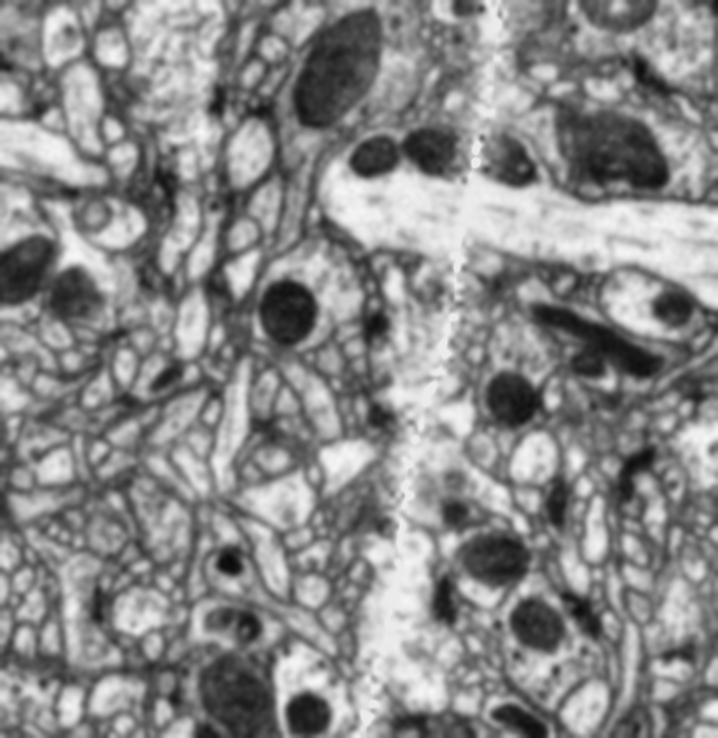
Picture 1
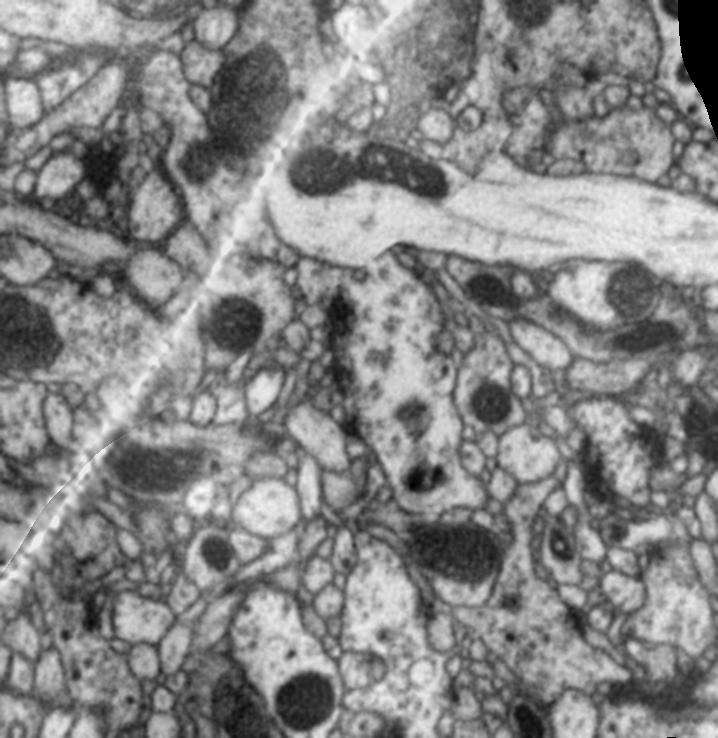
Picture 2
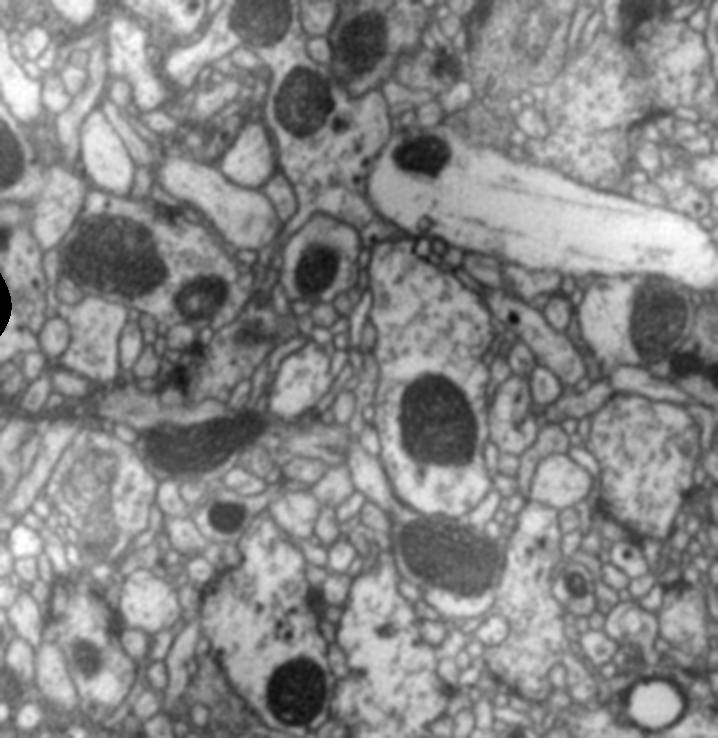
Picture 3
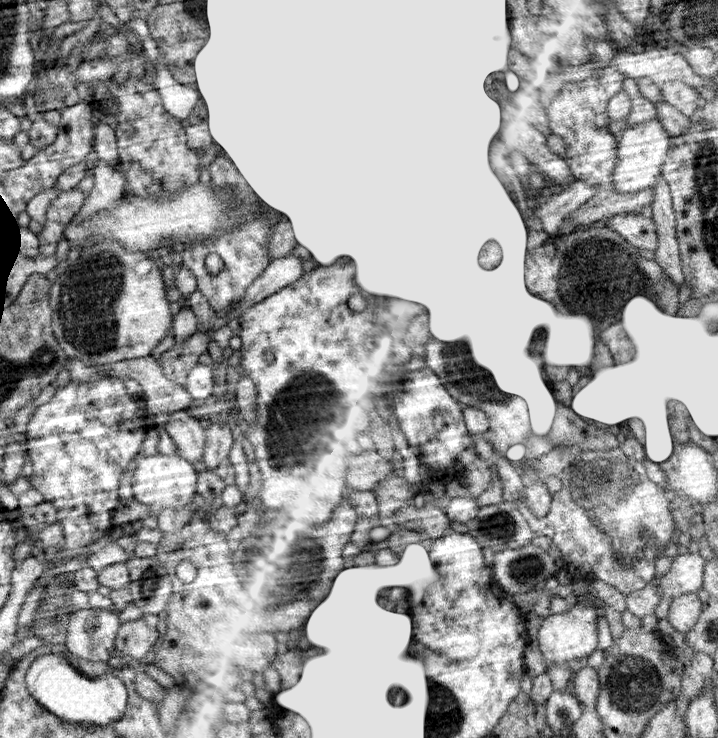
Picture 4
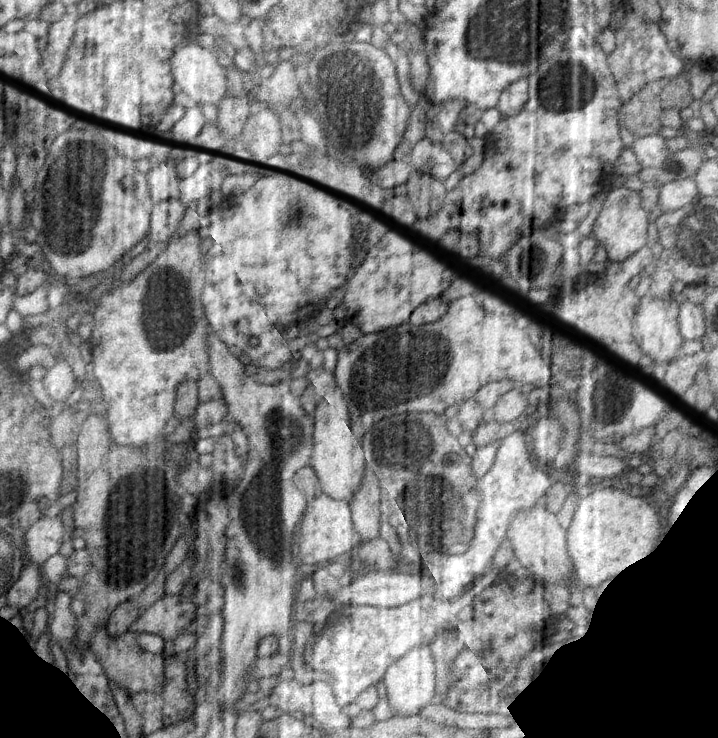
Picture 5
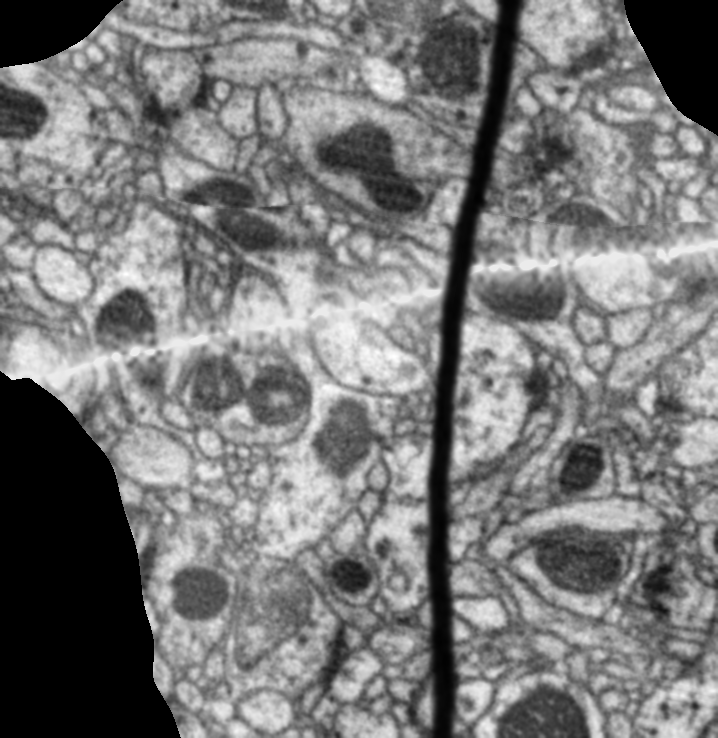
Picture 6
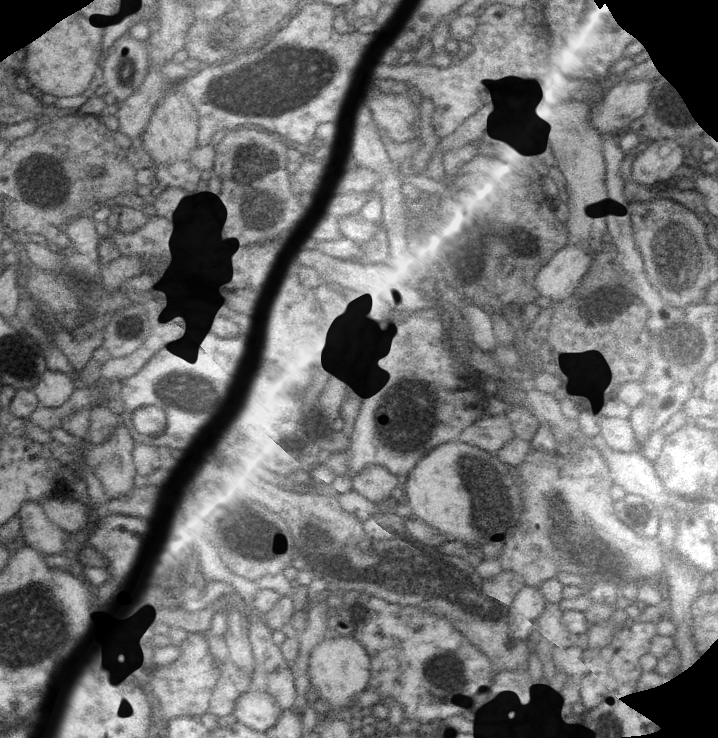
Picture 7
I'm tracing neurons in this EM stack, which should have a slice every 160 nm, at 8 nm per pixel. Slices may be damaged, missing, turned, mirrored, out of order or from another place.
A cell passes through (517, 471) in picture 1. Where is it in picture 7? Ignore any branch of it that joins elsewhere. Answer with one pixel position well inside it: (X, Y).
(339, 668)

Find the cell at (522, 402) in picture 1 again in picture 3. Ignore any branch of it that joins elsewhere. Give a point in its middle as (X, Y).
(513, 429)

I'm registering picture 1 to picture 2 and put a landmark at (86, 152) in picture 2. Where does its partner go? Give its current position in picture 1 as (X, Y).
(173, 106)

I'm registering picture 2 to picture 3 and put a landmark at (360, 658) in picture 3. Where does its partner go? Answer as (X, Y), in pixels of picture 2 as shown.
(356, 661)

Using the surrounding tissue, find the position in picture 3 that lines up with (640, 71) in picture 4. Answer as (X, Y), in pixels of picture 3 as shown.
(91, 47)

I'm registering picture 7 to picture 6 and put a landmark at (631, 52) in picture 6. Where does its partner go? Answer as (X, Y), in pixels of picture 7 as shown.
(693, 520)

